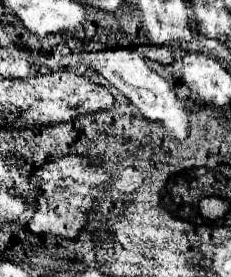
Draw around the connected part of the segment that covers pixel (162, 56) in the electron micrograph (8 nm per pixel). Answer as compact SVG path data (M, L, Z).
M144 46L142 54L148 60L156 60L160 64L172 64L174 62L174 56L172 56L172 52L166 46Z

